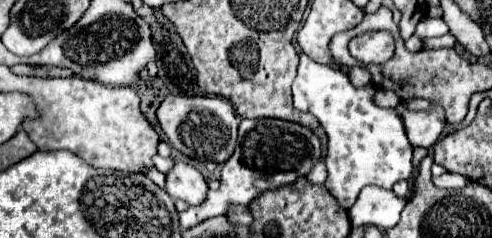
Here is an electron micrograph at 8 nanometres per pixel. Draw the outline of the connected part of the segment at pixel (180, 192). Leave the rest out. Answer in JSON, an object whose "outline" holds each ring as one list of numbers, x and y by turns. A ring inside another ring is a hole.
{"outline":[[175,162,165,174,165,190,173,198,181,198,191,206,197,206,207,196,209,188,197,168,185,162]]}

